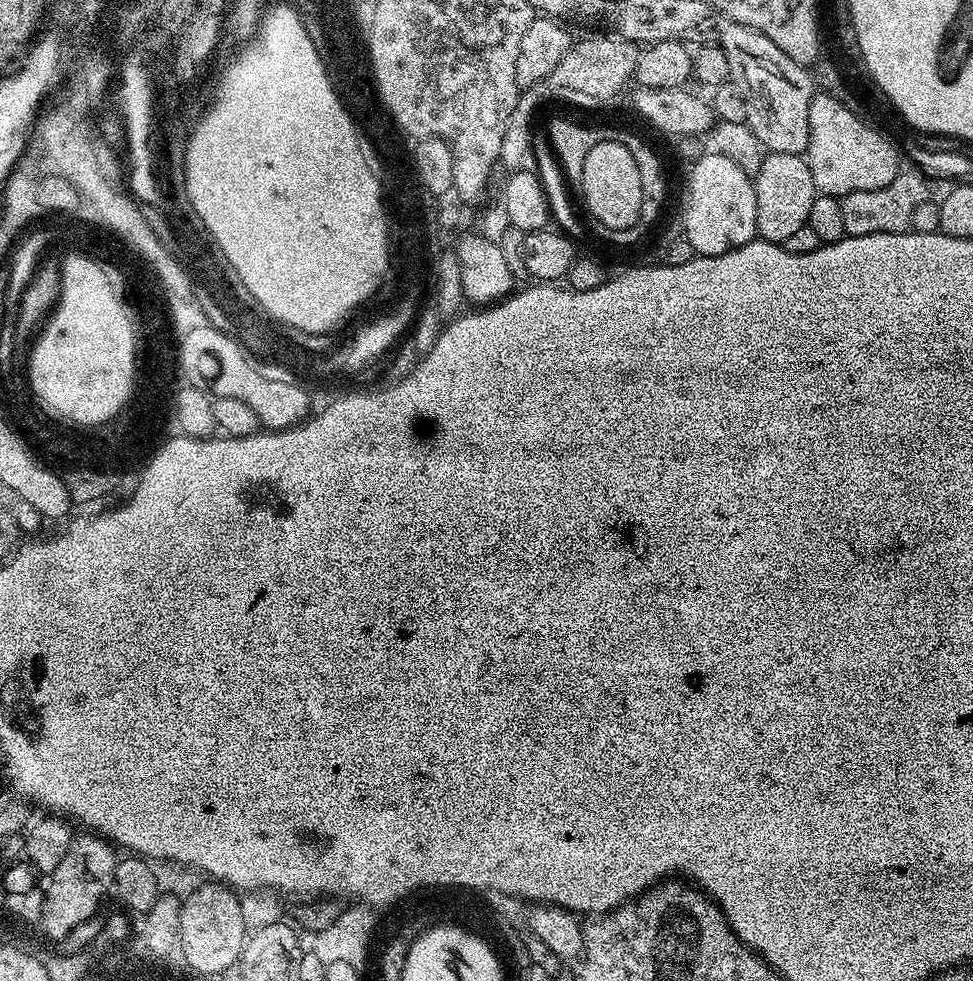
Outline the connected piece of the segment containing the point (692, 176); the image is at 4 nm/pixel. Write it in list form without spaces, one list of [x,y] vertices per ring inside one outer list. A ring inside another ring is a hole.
[[[719,154],[701,155],[692,165],[688,175],[688,186],[684,202],[683,239],[694,246],[694,250],[701,256],[717,256],[726,254],[730,250],[748,244],[756,235],[756,185],[753,177],[747,176],[742,169],[734,166],[730,158]]]

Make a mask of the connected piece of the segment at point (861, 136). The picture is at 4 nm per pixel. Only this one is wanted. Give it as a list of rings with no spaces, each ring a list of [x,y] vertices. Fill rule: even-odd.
[[[817,91],[810,102],[810,138],[806,159],[817,193],[845,196],[854,190],[882,190],[902,170],[896,148],[879,132],[879,127],[855,116],[833,96]]]

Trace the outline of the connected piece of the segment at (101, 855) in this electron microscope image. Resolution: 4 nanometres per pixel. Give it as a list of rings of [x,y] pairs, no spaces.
[[[80,835],[73,839],[66,858],[62,858],[58,870],[46,877],[42,888],[44,901],[38,927],[52,940],[67,941],[76,927],[100,912],[98,910],[104,895],[113,891],[112,879],[118,859],[117,849],[102,836]]]

